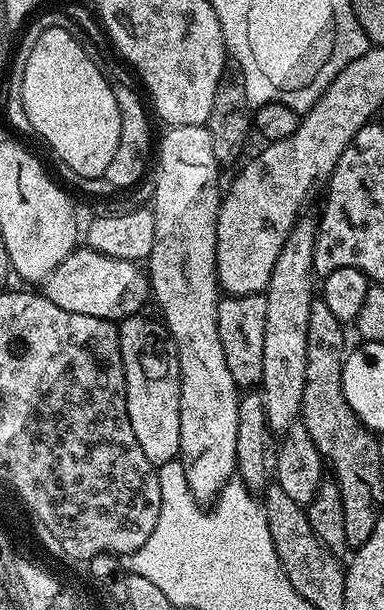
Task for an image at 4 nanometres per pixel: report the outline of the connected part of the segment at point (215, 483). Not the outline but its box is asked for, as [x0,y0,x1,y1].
[146,125,241,503]

